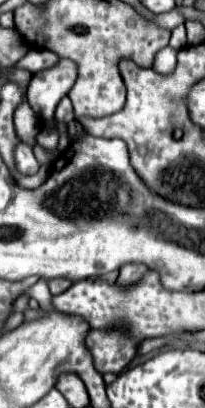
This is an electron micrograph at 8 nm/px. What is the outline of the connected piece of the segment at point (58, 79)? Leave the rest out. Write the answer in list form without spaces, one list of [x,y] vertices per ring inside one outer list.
[[[59,59],[57,65],[39,71],[33,75],[27,99],[41,123],[47,123],[53,117],[57,103],[69,93],[77,79],[77,65],[71,59]]]

